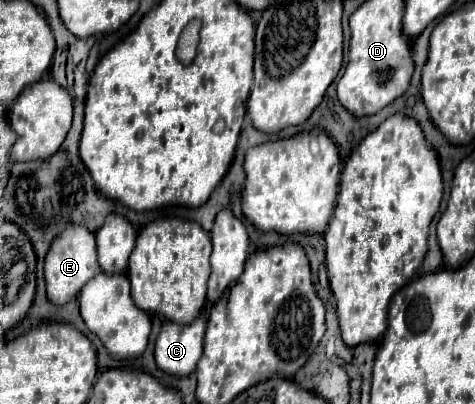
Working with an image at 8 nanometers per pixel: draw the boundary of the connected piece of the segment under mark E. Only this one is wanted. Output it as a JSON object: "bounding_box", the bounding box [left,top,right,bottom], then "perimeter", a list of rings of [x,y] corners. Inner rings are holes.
{"bounding_box":[44,224,100,304],"perimeter":[[[68,224],[60,236],[52,242],[52,248],[48,248],[46,264],[44,264],[44,276],[46,276],[46,290],[48,290],[48,300],[52,304],[66,304],[74,296],[80,294],[82,286],[94,278],[100,272],[98,266],[98,256],[96,256],[96,240],[94,234],[88,232],[82,224]]]}

